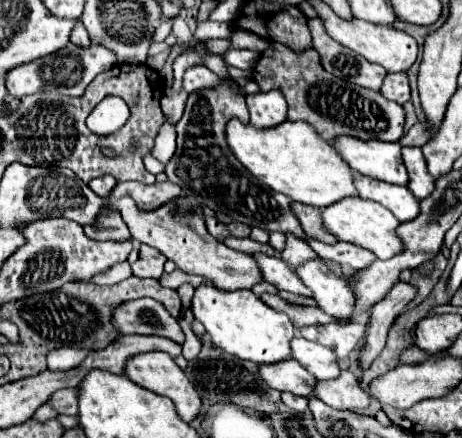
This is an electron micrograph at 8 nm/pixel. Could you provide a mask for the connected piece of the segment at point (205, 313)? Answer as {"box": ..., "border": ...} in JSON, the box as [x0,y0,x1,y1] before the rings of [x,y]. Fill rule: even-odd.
{"box":[192,282,296,364],"border":[[[208,282],[196,288],[192,314],[204,324],[208,336],[218,348],[240,360],[250,360],[254,364],[276,364],[292,356],[290,340],[296,336],[296,328],[292,326],[290,318],[284,312],[268,308],[250,290],[222,292]]]}

